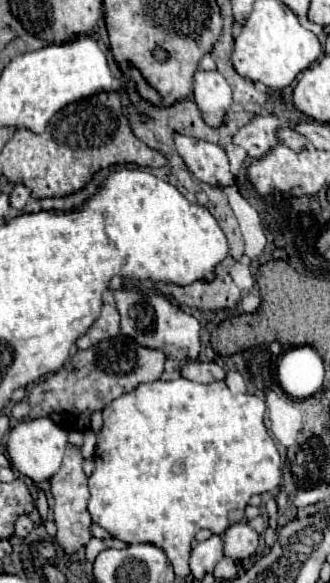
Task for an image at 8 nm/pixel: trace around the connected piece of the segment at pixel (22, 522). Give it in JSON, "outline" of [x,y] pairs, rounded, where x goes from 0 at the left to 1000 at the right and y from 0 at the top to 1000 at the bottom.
{"outline":[[[67,882],[67,885],[48,892],[48,919],[55,919],[55,923],[79,923],[97,909],[103,909],[97,892],[91,892],[79,882]]]}

